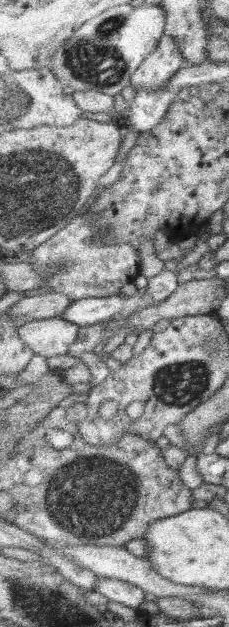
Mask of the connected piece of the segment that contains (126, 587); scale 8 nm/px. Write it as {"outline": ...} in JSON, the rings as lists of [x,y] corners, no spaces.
{"outline":[[[99,577],[97,591],[107,596],[111,601],[119,602],[136,610],[141,609],[143,603],[146,602],[144,598],[146,598],[147,592],[144,589],[123,580]]]}

